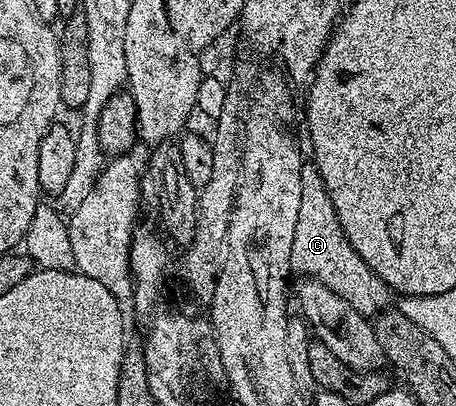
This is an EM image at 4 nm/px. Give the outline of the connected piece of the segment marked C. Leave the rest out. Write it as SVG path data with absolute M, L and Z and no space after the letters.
M314 162L304 163L301 170L301 207L297 213L297 230L293 230L293 250L291 251L291 266L296 273L321 282L333 290L333 294L341 294L353 310L364 314L378 314L388 307L393 300L391 287L365 264L365 258L353 250L349 238L345 238L345 230L341 230L341 222L337 218L337 210L333 210L333 198L329 198L329 190L321 180L321 174Z

